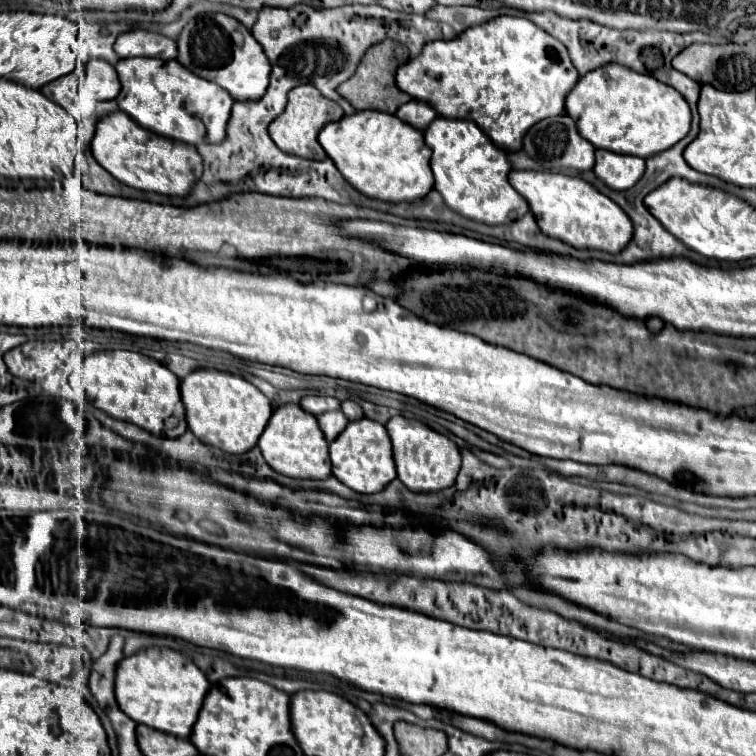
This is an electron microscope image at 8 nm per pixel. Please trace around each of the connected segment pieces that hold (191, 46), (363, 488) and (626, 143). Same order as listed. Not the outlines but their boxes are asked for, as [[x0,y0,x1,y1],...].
[[177,13,271,101],[329,419,397,495],[565,63,691,159]]

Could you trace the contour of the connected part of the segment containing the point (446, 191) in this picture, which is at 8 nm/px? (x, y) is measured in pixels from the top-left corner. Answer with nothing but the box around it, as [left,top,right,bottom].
[423,117,529,225]

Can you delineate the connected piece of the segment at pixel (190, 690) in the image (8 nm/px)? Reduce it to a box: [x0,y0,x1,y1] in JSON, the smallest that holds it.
[115,649,207,737]

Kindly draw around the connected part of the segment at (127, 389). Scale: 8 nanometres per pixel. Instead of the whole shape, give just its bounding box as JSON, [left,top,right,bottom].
[85,351,187,437]

